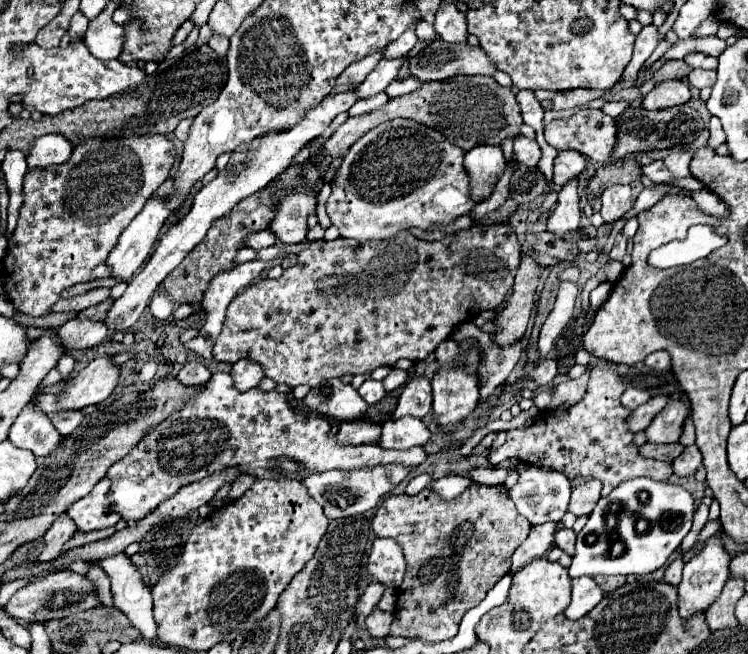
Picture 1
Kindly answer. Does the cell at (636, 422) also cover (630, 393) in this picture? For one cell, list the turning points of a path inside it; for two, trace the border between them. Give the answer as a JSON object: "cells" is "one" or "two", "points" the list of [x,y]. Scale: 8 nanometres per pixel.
{"cells":"two","points":[[632,411],[635,411],[638,407],[641,407],[643,404],[646,404],[652,397]]}

